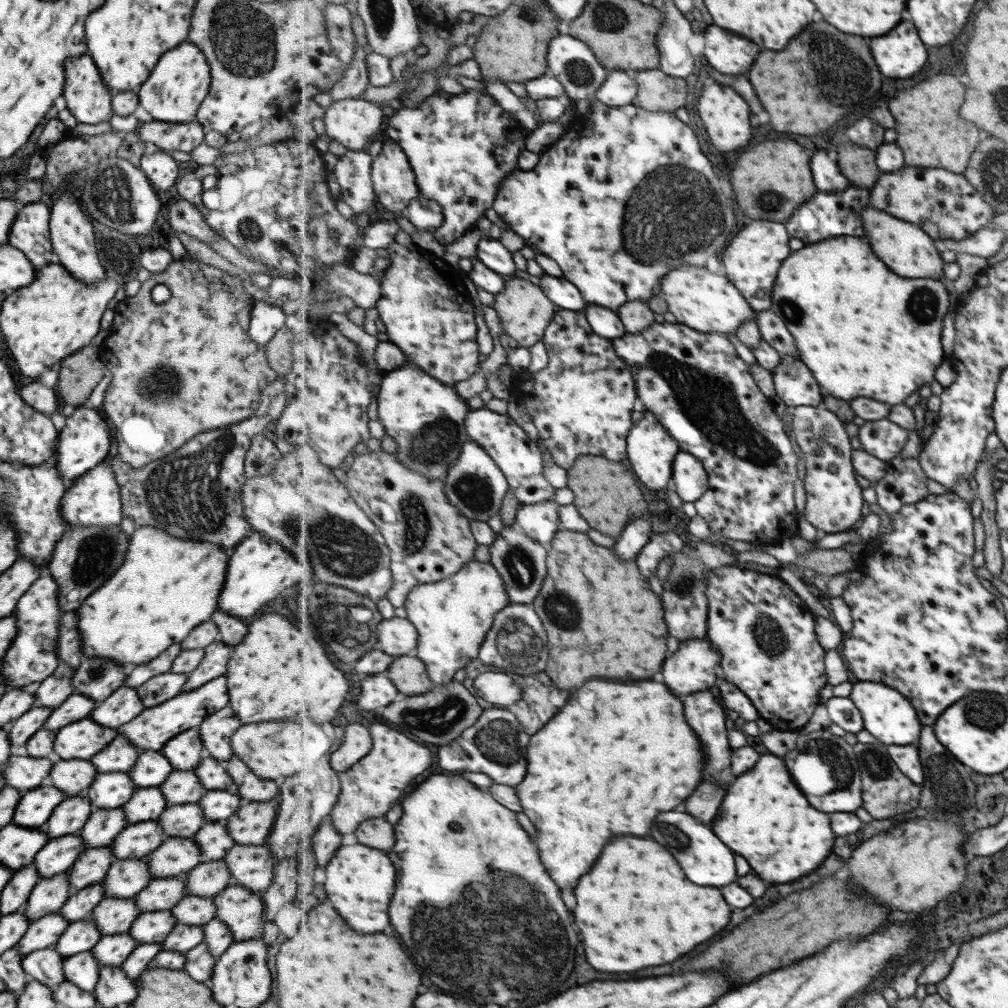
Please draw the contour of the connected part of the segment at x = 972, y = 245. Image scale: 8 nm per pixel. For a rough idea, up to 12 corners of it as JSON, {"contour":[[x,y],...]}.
{"contour":[[981,227],[963,240],[945,238],[947,249],[987,259],[1002,245],[1004,232]]}

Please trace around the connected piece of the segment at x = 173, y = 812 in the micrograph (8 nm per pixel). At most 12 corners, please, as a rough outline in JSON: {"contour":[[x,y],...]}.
{"contour":[[197,803],[171,805],[157,818],[169,837],[192,837],[207,820]]}

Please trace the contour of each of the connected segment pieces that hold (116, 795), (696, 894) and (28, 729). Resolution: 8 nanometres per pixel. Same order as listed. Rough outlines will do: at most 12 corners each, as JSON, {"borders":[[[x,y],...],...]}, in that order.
{"borders":[[[126,772],[96,773],[83,794],[93,810],[121,808],[135,788]],[[617,836],[579,880],[601,972],[675,962],[731,922],[655,840]],[[33,706],[7,727],[10,746],[23,746],[51,714]]]}

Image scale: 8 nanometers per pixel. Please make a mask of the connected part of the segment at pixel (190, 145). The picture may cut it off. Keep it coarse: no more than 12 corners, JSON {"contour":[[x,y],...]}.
{"contour":[[196,120],[144,122],[140,141],[161,152],[189,153],[204,143]]}

